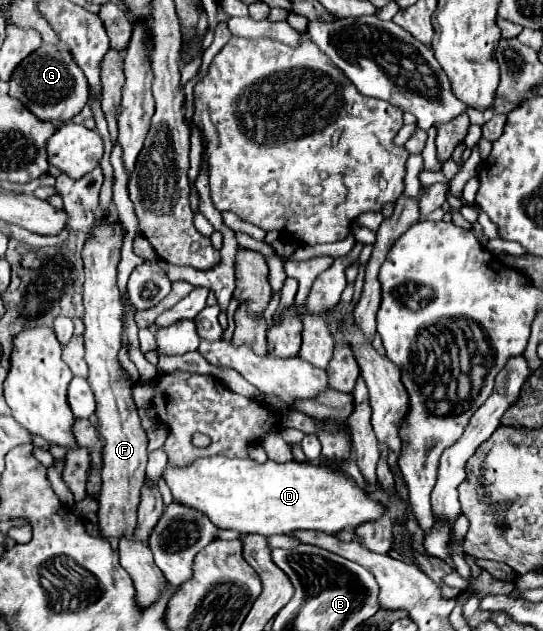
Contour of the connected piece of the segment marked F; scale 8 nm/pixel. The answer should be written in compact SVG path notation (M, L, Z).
M99 220L95 234L83 248L85 264L85 292L83 292L83 340L85 362L89 366L87 382L95 394L97 432L103 438L103 464L101 464L101 492L99 492L99 528L107 536L131 536L135 528L135 510L139 504L139 490L145 480L147 466L147 434L141 428L137 406L131 396L129 376L123 372L117 354L121 350L121 302L117 290L117 262L121 258L123 230L111 226L109 220Z

